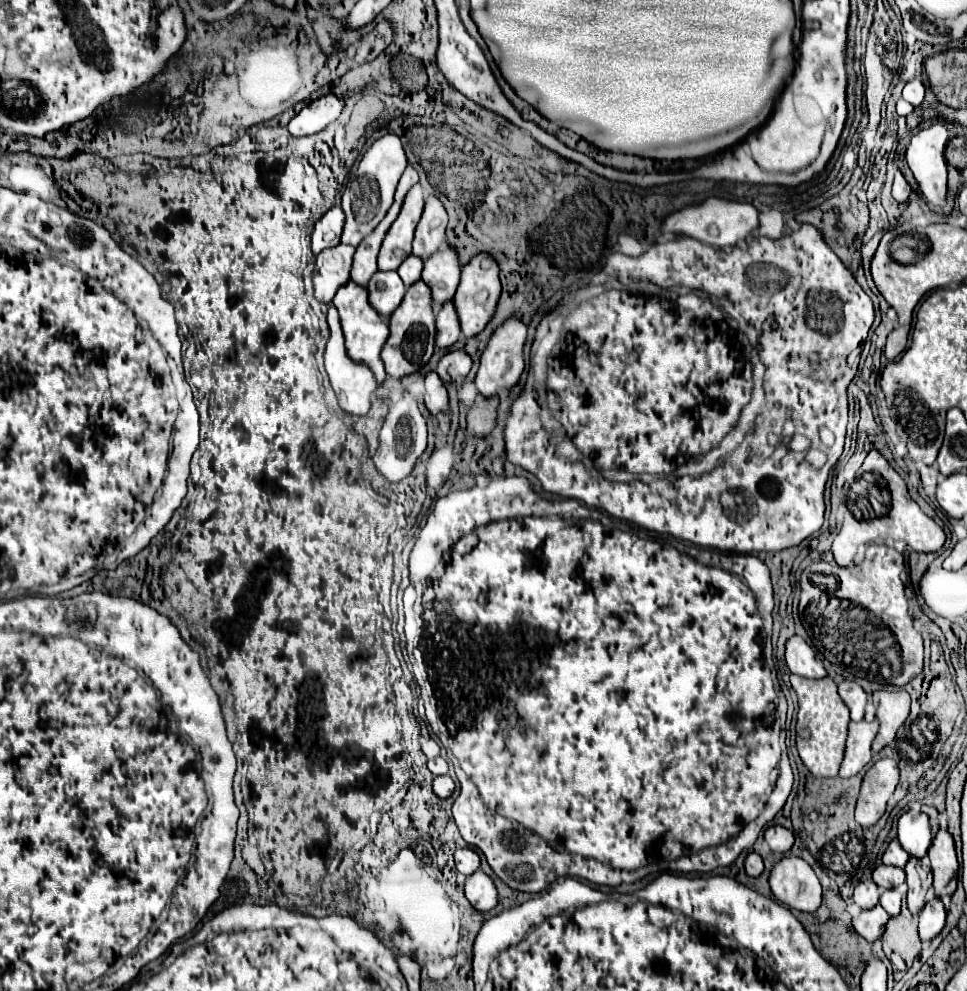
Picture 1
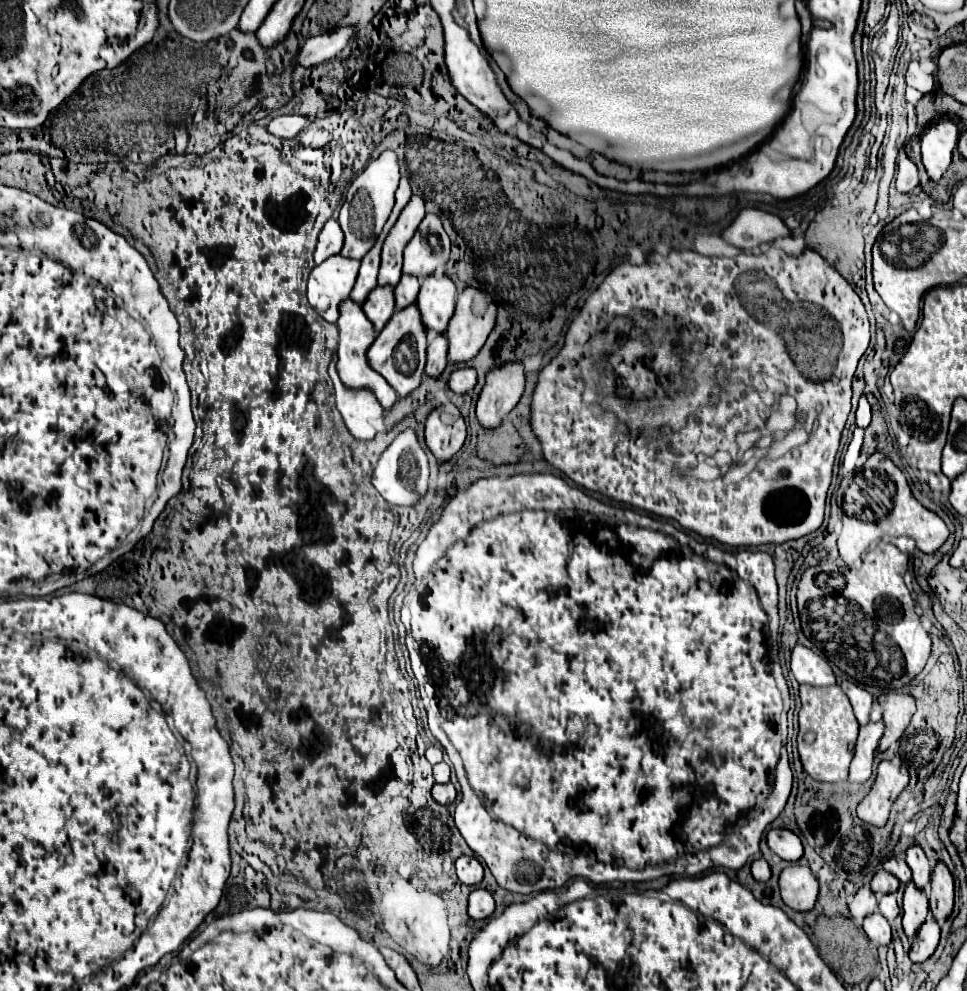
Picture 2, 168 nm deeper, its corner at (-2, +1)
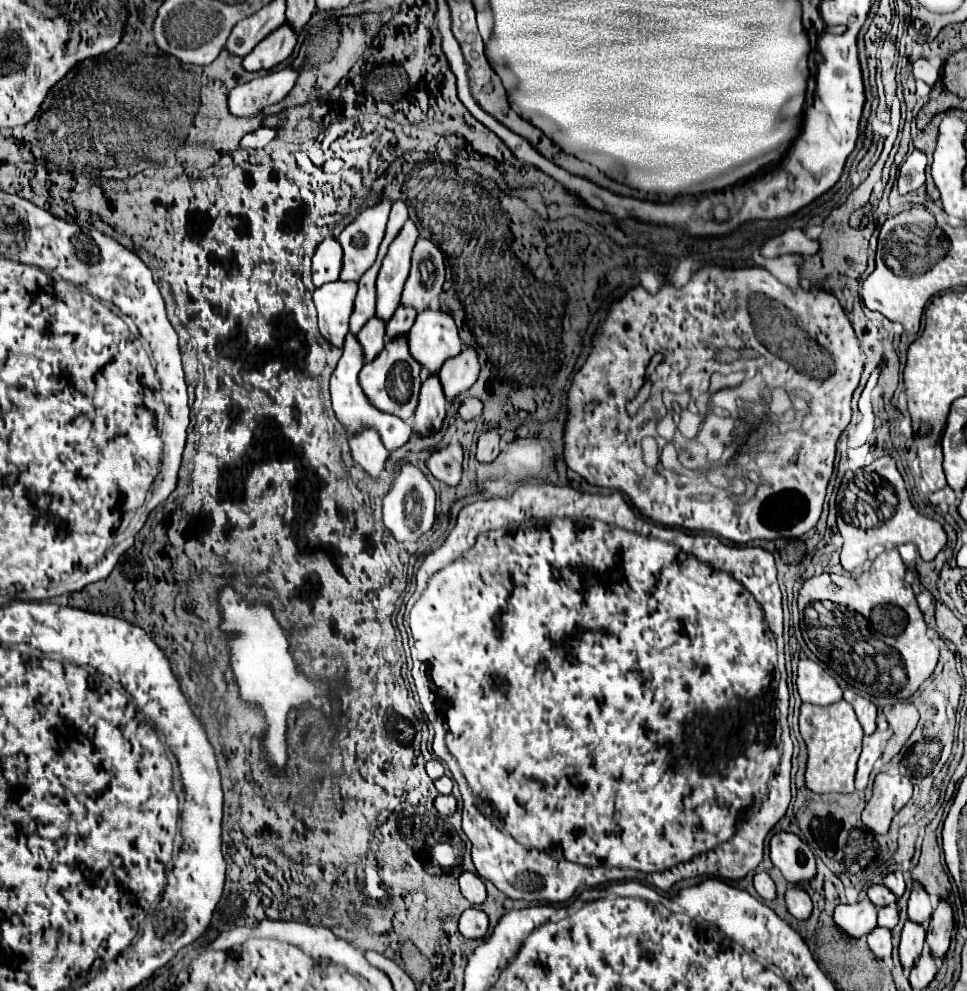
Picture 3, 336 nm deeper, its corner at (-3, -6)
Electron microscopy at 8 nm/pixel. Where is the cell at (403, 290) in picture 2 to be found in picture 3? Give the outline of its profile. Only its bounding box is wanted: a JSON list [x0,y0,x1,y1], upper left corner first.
[385,307,415,339]

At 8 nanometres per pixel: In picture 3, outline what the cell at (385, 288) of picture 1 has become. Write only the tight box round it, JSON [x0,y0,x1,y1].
[357,317,385,361]

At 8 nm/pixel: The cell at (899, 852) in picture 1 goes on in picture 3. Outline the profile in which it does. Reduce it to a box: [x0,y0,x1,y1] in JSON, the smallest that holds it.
[883,871,905,897]

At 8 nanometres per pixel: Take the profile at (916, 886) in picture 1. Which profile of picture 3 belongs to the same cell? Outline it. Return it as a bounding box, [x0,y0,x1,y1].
[899,921,925,975]

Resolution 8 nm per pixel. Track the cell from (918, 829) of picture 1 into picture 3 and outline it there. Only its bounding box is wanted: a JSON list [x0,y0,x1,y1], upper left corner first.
[909,883,933,923]

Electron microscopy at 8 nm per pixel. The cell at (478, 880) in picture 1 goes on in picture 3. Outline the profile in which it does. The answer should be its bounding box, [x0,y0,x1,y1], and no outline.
[457,907,489,939]

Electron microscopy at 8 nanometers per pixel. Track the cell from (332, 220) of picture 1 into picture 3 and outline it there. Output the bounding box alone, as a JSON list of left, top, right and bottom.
[313,237,343,287]

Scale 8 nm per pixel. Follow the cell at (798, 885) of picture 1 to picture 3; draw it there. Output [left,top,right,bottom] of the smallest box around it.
[785,887,813,921]

